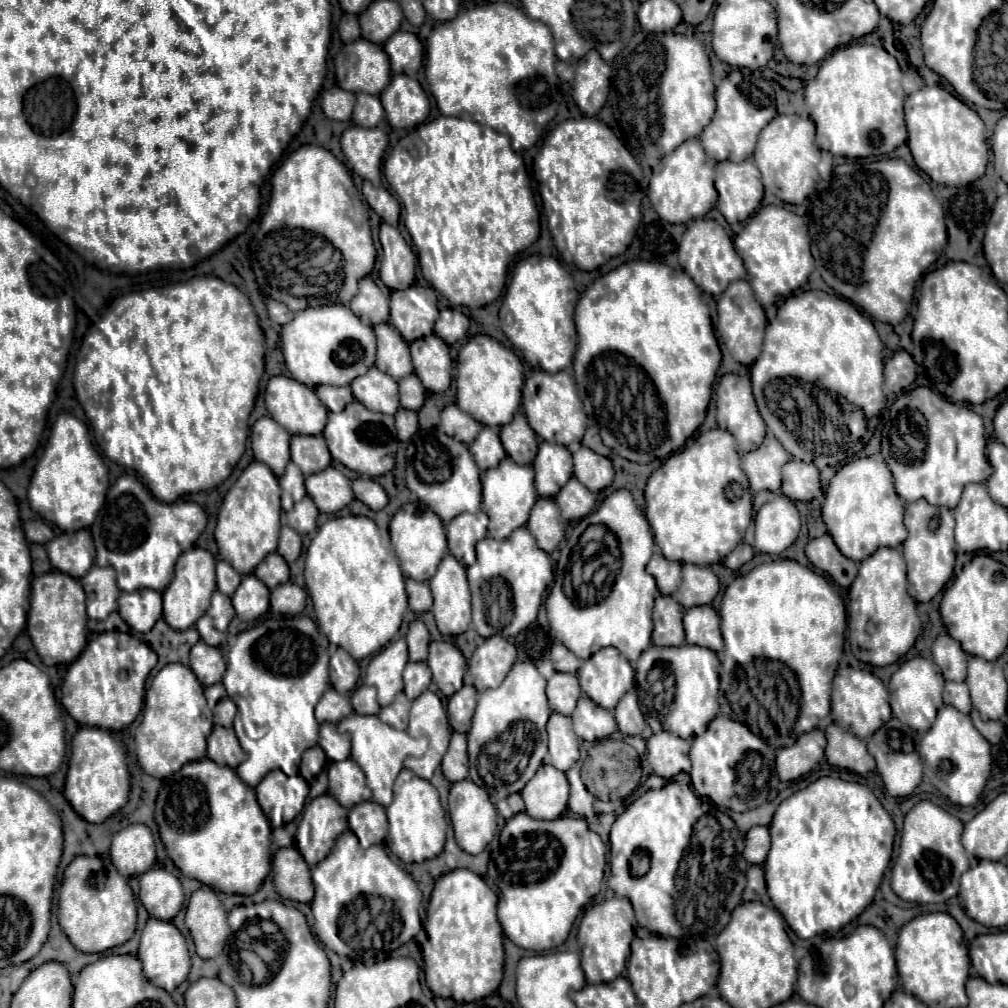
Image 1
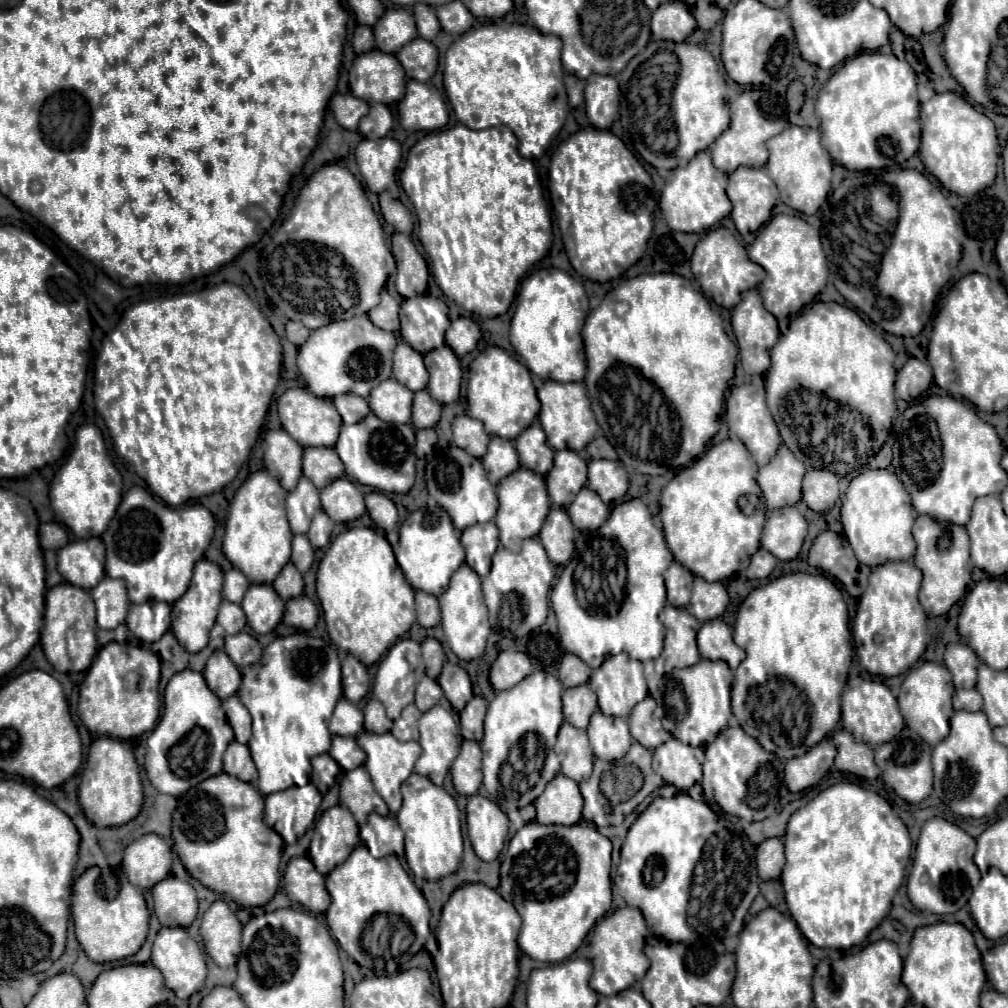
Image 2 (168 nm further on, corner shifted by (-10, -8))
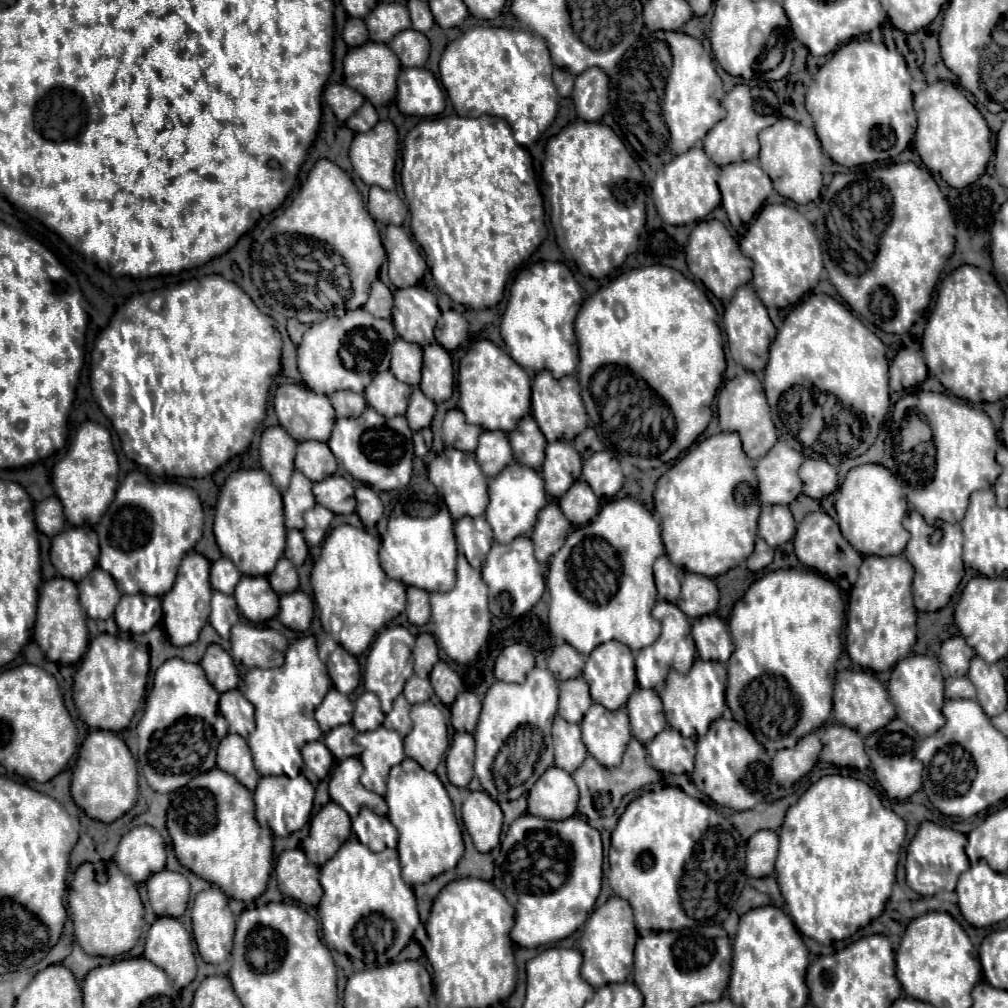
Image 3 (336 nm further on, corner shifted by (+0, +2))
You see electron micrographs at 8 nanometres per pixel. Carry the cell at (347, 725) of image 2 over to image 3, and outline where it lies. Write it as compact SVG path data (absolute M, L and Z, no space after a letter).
M331 688L327 692L327 696L323 698L323 702L311 714L311 717L317 720L319 728L325 734L329 730L333 730L335 726L349 724L351 716L353 716L353 704L351 704L351 700L345 694L341 694L337 688Z

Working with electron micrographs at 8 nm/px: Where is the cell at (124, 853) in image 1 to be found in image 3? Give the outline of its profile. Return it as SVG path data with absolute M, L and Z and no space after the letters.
M137 826L121 838L113 860L125 876L145 882L151 874L165 868L165 842L153 826Z

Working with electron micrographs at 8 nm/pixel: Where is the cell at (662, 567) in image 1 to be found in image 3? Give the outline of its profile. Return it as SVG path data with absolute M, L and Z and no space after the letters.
M663 554L657 558L653 566L653 574L655 574L655 586L657 586L657 600L675 602L679 598L679 588L681 588L685 570L679 566L673 566L669 558Z

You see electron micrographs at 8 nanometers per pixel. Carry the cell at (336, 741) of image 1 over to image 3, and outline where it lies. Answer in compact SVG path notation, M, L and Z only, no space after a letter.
M345 724L345 726L333 728L329 734L325 734L323 742L325 742L325 746L329 746L329 750L333 752L333 756L337 760L345 760L345 758L361 754L361 746L357 746L353 742L355 734L357 734L355 728L351 724Z

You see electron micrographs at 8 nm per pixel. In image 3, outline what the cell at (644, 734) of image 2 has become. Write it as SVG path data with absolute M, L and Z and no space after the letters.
M637 688L627 702L627 710L629 710L633 736L641 744L647 744L649 740L653 740L667 726L661 698L657 696L655 690Z

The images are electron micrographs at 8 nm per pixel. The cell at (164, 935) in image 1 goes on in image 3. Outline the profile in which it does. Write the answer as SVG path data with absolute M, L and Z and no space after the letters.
M163 916L151 924L143 956L167 974L175 990L191 984L197 974L191 934L177 918Z

